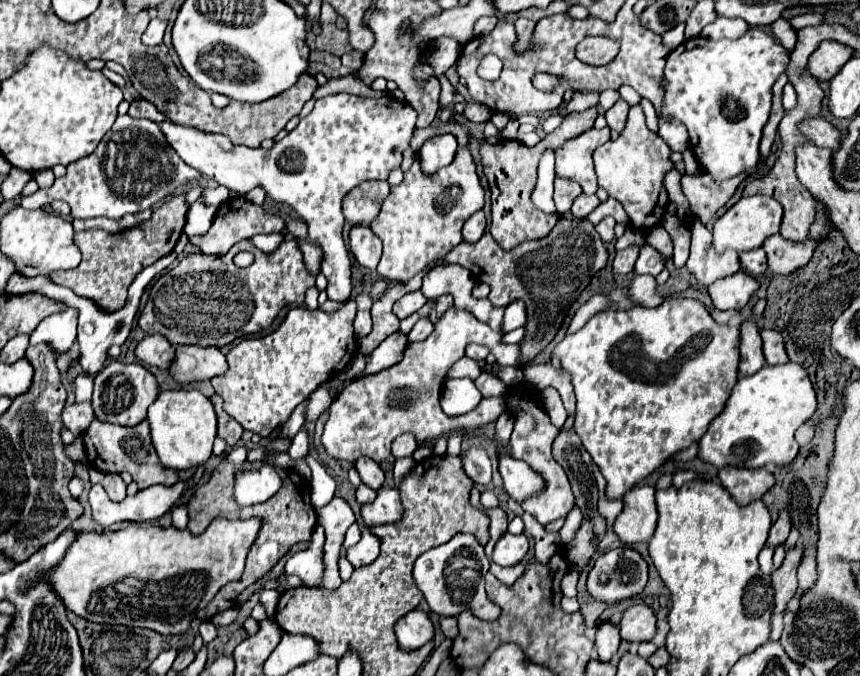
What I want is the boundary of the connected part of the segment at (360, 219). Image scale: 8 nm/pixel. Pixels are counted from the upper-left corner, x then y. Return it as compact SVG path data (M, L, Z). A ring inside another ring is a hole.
M370 180L370 182L362 182L360 186L356 186L354 190L350 190L342 202L342 210L344 216L350 224L370 224L380 208L384 198L390 194L390 184L382 182L382 180Z

